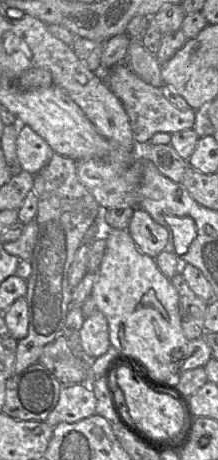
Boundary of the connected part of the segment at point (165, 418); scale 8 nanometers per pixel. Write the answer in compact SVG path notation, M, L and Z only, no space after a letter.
M126 367L116 372L120 386L133 421L148 435L161 440L179 440L187 432L188 418L183 405L175 397L159 392L143 383L137 375Z

